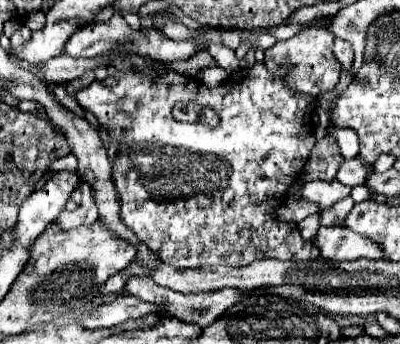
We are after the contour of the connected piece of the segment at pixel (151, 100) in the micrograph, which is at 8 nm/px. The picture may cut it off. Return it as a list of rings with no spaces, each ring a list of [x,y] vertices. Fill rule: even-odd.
[[[256,63],[254,67],[238,69],[224,85],[210,89],[176,71],[152,79],[136,71],[118,71],[112,65],[104,81],[94,81],[78,91],[78,105],[94,113],[100,125],[106,123],[108,113],[110,119],[116,117],[114,113],[126,117],[128,131],[124,131],[124,147],[120,147],[112,165],[112,181],[122,201],[120,221],[128,225],[142,243],[156,251],[164,263],[176,269],[202,265],[244,267],[256,259],[312,261],[320,255],[316,245],[302,241],[294,223],[276,223],[276,219],[272,219],[272,207],[284,203],[290,185],[302,173],[316,143],[310,119],[318,107],[318,99],[286,87],[288,71],[290,67],[268,71],[264,63]],[[178,101],[194,101],[212,109],[220,117],[220,123],[208,127],[204,123],[174,121],[170,111]]]

